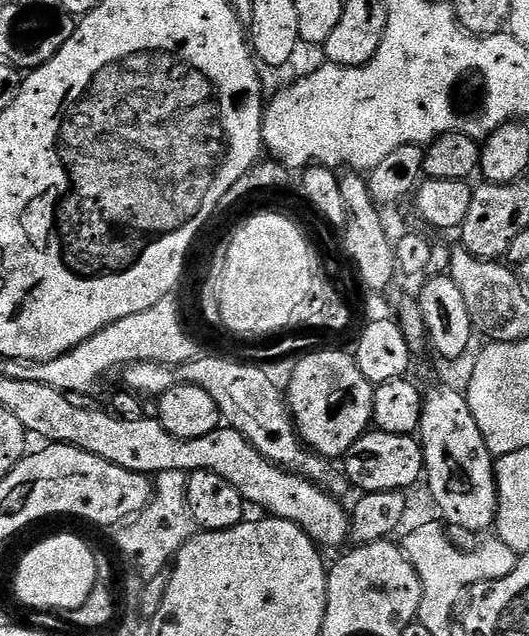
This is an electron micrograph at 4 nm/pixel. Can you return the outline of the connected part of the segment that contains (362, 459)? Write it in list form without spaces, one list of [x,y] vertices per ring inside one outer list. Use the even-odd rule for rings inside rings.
[[[368,429],[341,460],[348,484],[359,493],[406,492],[424,478],[423,444],[415,435]],[[419,479],[419,482],[417,482]]]

